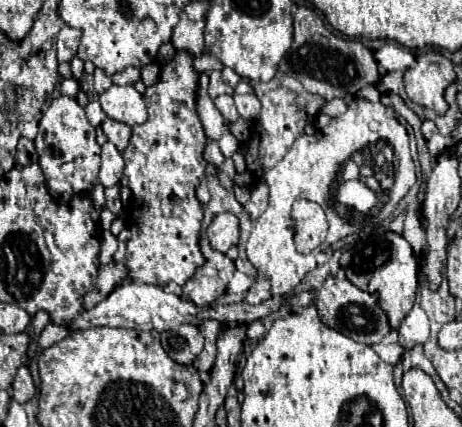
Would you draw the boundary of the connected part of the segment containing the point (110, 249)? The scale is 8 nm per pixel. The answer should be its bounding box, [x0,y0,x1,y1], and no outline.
[101,230,117,262]

